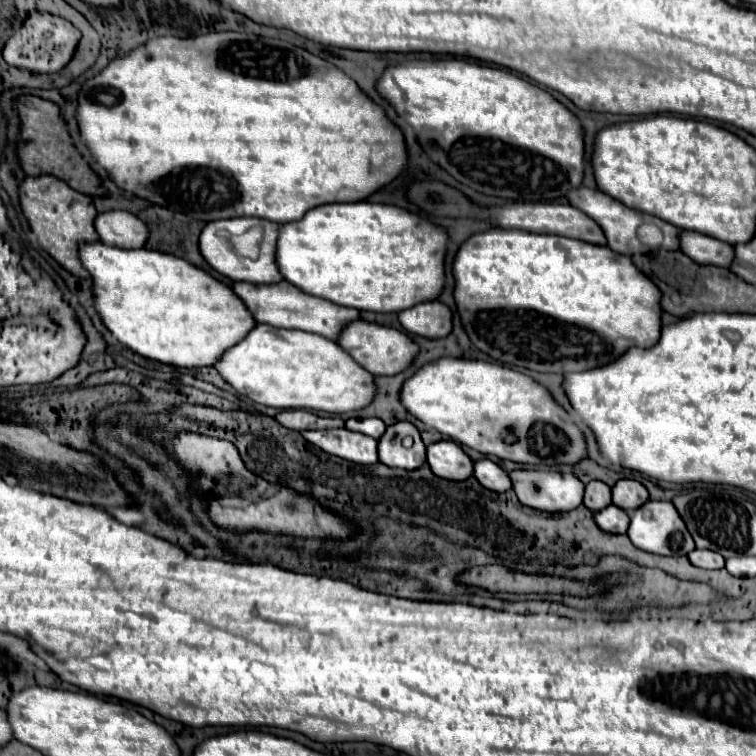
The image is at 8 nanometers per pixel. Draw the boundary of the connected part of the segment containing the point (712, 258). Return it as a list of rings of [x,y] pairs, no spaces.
[[[695,231],[681,233],[681,251],[703,265],[717,265],[717,267],[731,267],[735,259],[735,247],[731,243],[719,241],[715,237],[707,237]]]

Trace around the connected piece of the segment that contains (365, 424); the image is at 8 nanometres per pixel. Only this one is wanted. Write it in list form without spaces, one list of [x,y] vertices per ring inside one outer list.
[[[347,419],[345,421],[345,427],[349,431],[357,431],[357,433],[363,433],[363,435],[369,435],[373,439],[379,439],[385,431],[385,423],[381,419]]]

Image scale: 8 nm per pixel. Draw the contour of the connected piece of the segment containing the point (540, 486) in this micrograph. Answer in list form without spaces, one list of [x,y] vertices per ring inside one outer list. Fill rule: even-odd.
[[[513,471],[509,473],[513,491],[527,507],[541,511],[571,511],[583,503],[585,485],[571,473],[553,471]]]

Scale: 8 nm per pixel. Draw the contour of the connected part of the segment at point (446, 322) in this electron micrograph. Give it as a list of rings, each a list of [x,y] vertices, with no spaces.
[[[427,301],[405,309],[399,313],[399,321],[409,333],[427,339],[441,339],[453,331],[453,313],[441,301]]]

